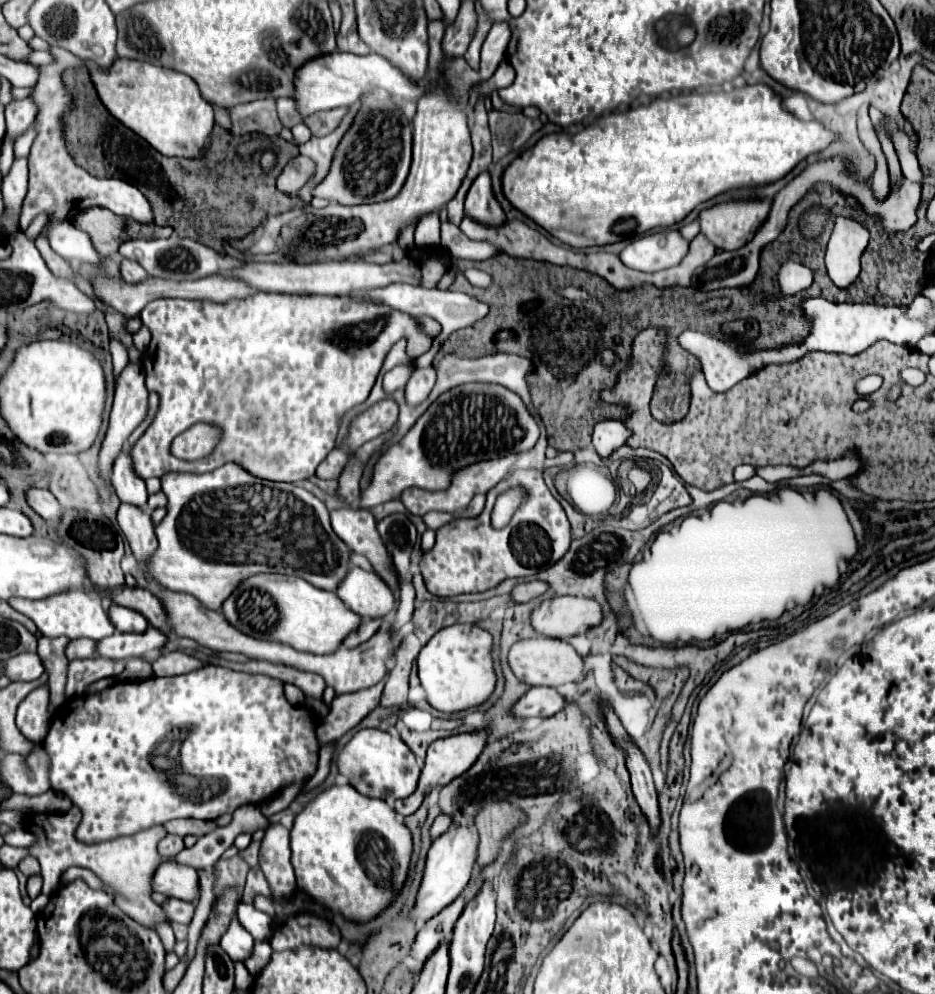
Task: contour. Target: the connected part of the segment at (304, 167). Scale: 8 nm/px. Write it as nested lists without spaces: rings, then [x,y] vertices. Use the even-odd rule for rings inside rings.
[[[304,155],[292,159],[276,180],[278,190],[288,194],[295,194],[310,180],[314,174],[315,163]]]

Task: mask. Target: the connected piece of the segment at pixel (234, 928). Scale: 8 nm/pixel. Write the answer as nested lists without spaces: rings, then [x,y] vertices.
[[[234,914],[234,916],[230,918],[230,924],[228,924],[226,932],[222,934],[220,942],[222,942],[224,952],[226,952],[232,960],[240,960],[240,962],[242,962],[244,958],[250,956],[254,938],[244,930],[244,926],[238,922],[238,916]]]

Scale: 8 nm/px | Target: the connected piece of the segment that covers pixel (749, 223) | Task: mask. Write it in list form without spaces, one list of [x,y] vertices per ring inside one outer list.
[[[728,202],[700,212],[700,232],[718,250],[738,250],[766,220],[768,202]]]

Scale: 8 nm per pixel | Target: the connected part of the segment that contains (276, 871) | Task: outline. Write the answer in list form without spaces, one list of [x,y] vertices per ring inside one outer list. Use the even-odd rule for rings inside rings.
[[[270,824],[260,848],[260,868],[270,882],[272,896],[284,898],[296,890],[296,878],[290,864],[290,830],[282,824]]]

